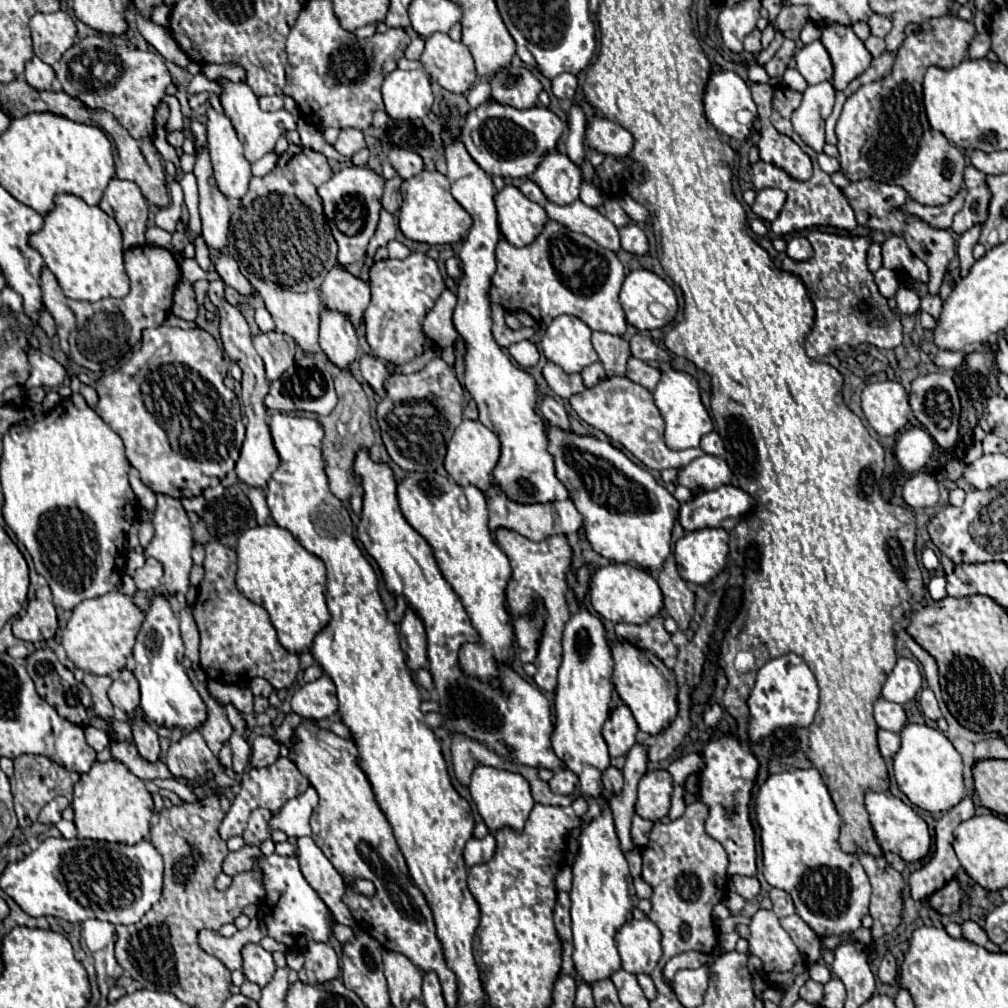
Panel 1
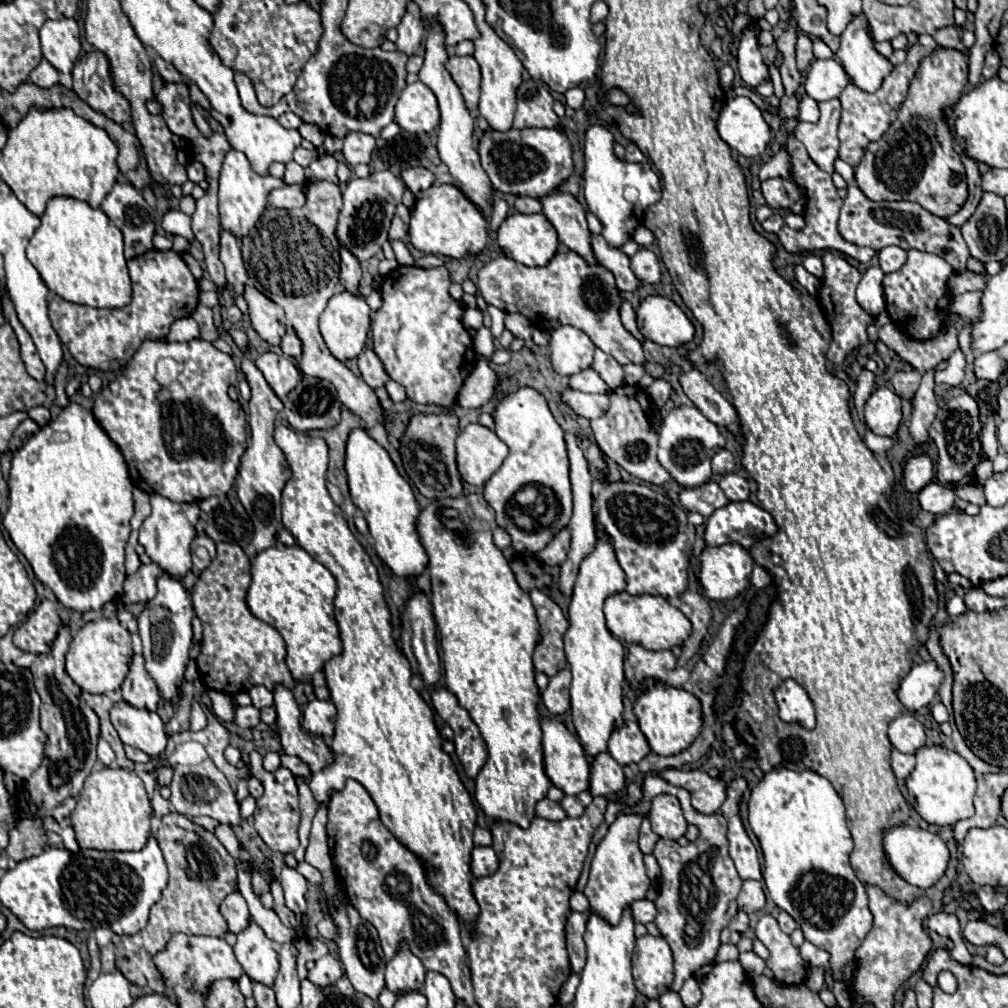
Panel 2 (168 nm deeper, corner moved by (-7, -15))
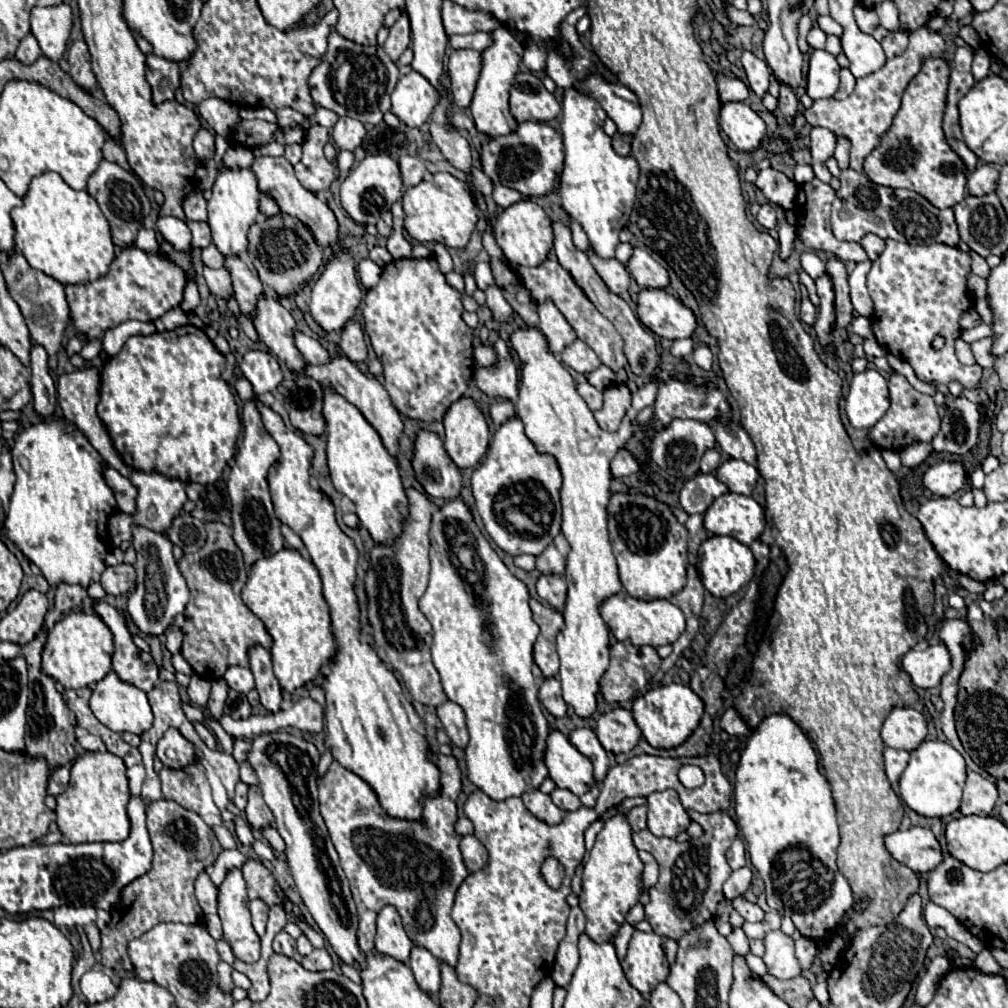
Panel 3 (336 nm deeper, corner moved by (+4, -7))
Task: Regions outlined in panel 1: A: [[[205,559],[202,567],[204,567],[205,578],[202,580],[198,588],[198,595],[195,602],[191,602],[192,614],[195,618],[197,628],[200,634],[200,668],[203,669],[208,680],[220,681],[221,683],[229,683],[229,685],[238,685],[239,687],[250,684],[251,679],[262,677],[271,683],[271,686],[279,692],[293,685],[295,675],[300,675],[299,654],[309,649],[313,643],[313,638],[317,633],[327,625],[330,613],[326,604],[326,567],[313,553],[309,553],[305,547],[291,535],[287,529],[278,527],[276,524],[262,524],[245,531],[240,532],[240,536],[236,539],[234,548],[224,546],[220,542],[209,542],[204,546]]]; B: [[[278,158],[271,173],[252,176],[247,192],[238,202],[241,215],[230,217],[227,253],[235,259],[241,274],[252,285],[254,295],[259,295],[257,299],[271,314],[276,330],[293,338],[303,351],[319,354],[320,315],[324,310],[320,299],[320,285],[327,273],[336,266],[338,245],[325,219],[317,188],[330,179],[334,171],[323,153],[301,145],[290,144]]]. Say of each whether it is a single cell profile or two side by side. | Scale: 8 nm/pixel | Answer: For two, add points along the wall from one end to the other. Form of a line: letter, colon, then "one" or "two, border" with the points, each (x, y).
A: two, border (234, 548), (236, 588), (266, 611), (278, 642), (286, 650), (298, 654)
B: one

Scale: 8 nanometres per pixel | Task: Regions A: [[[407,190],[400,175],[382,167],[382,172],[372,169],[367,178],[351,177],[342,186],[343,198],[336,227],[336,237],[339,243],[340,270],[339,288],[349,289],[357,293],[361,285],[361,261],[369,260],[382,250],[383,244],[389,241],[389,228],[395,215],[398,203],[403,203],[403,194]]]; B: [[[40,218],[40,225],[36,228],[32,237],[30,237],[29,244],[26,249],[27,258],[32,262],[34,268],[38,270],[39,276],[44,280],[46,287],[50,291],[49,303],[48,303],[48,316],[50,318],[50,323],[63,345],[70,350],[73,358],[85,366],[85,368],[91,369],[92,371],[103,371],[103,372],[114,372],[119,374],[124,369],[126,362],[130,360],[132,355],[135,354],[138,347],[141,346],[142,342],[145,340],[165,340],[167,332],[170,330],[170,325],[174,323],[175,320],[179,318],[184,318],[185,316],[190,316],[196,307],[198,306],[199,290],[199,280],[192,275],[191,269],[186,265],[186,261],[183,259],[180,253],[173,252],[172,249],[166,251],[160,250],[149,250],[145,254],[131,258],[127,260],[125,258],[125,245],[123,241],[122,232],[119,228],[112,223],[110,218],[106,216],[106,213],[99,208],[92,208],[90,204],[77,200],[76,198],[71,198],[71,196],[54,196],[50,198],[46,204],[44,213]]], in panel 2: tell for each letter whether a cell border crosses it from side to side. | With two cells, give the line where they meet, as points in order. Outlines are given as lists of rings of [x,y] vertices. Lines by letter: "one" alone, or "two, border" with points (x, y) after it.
A: two, border (340, 243), (347, 247), (360, 261)
B: two, border (127, 260), (131, 297), (121, 307), (94, 307), (50, 294)

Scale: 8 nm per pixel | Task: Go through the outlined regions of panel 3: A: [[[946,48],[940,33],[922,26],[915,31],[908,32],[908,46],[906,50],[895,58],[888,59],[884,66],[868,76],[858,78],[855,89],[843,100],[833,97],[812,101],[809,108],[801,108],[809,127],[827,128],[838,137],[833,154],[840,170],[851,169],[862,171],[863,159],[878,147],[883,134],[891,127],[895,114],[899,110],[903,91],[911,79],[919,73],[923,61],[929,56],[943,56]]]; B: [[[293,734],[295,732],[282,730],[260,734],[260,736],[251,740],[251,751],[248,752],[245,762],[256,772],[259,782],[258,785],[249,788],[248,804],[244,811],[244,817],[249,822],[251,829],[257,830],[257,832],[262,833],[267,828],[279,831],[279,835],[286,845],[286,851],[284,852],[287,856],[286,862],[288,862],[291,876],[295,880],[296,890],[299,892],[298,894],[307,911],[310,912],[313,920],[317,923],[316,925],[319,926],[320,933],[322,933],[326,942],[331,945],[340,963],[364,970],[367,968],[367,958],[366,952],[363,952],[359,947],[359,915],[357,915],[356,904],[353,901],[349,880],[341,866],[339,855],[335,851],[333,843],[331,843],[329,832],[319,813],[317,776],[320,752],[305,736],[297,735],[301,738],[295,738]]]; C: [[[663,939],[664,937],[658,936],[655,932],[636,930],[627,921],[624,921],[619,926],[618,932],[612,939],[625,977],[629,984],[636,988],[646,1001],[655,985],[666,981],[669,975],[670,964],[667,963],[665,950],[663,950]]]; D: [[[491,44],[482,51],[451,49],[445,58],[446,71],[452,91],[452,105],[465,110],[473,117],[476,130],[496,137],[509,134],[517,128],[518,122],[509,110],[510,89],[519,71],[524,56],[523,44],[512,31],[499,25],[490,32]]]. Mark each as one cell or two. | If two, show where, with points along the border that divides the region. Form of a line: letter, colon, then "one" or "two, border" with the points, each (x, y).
A: two, border (838, 137), (844, 137), (849, 143), (849, 168)
B: two, border (258, 784), (262, 798), (275, 820), (276, 828)
C: two, border (635, 929), (628, 939), (626, 952), (621, 961)
D: two, border (480, 51), (481, 67), (467, 110)

